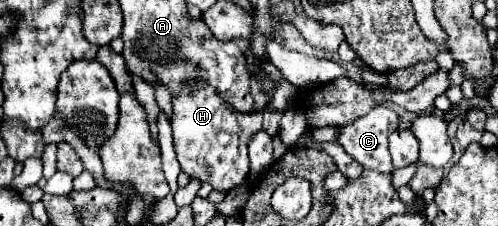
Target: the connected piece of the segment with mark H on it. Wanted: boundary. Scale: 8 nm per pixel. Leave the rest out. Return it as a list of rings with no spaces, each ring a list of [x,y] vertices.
[[[205,78],[183,80],[179,92],[173,96],[171,126],[181,170],[199,182],[211,184],[215,190],[229,192],[243,184],[249,174],[247,142],[257,130],[261,130],[261,124],[263,112],[251,110],[249,114],[241,114],[233,110],[233,106],[229,106]]]

